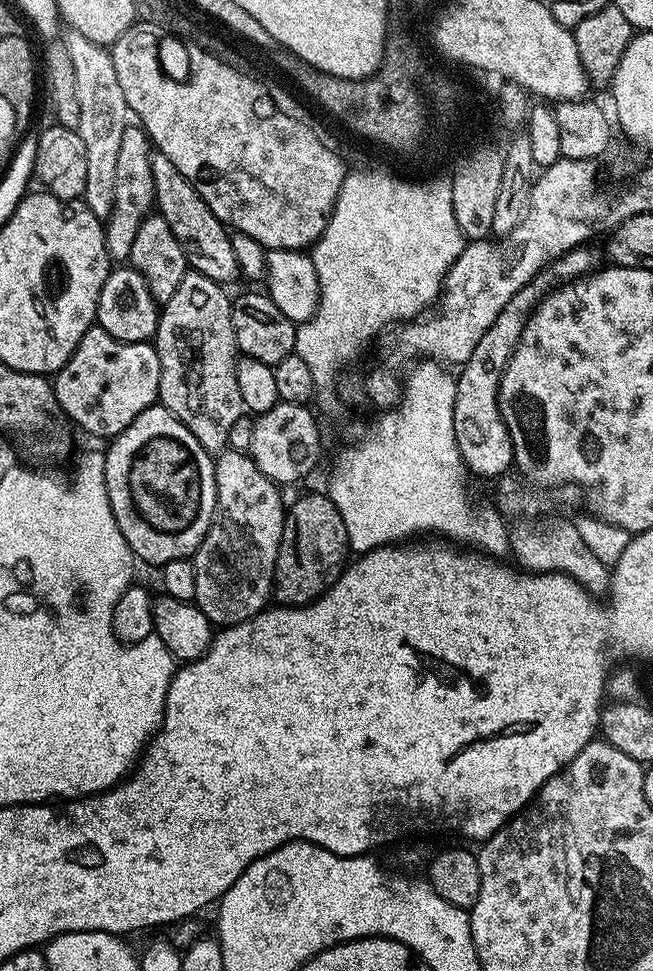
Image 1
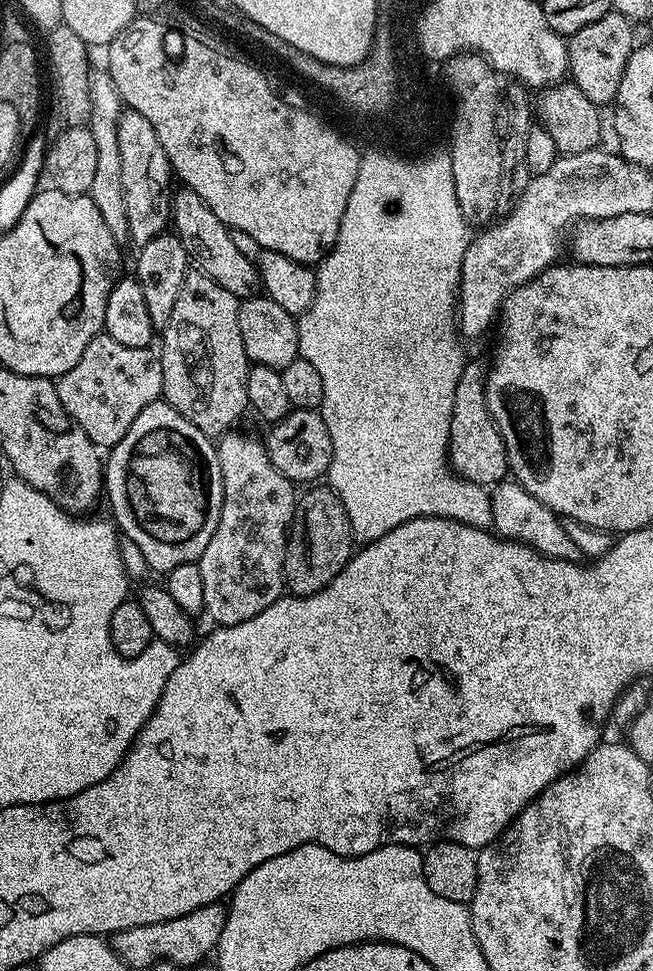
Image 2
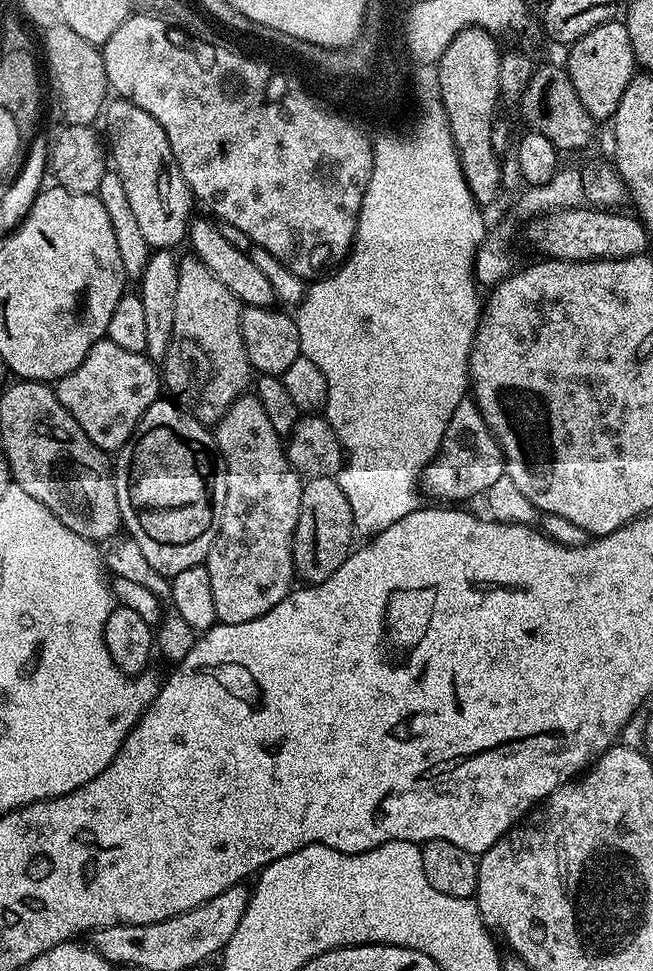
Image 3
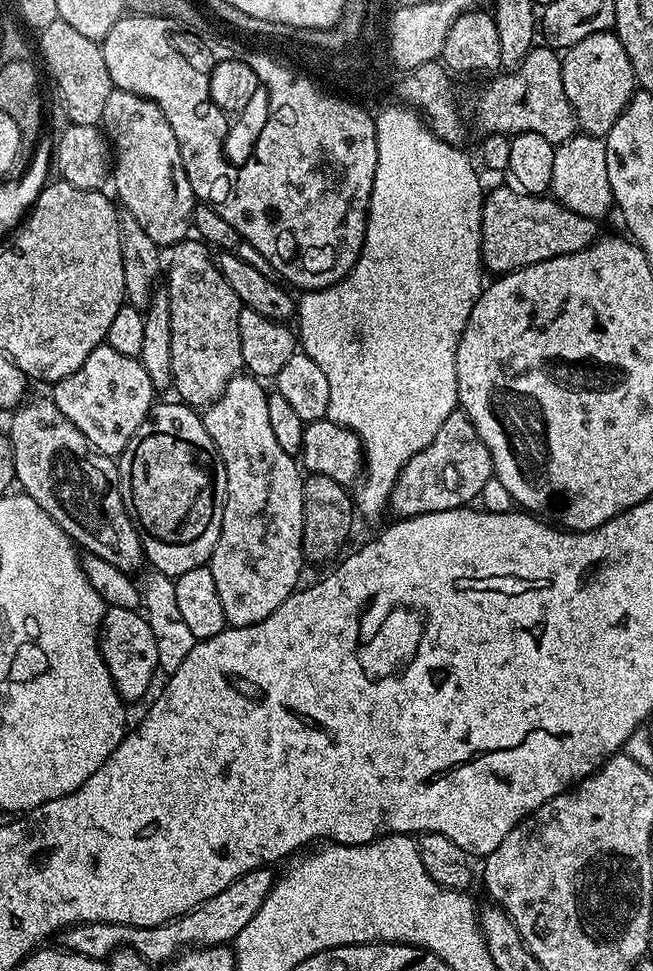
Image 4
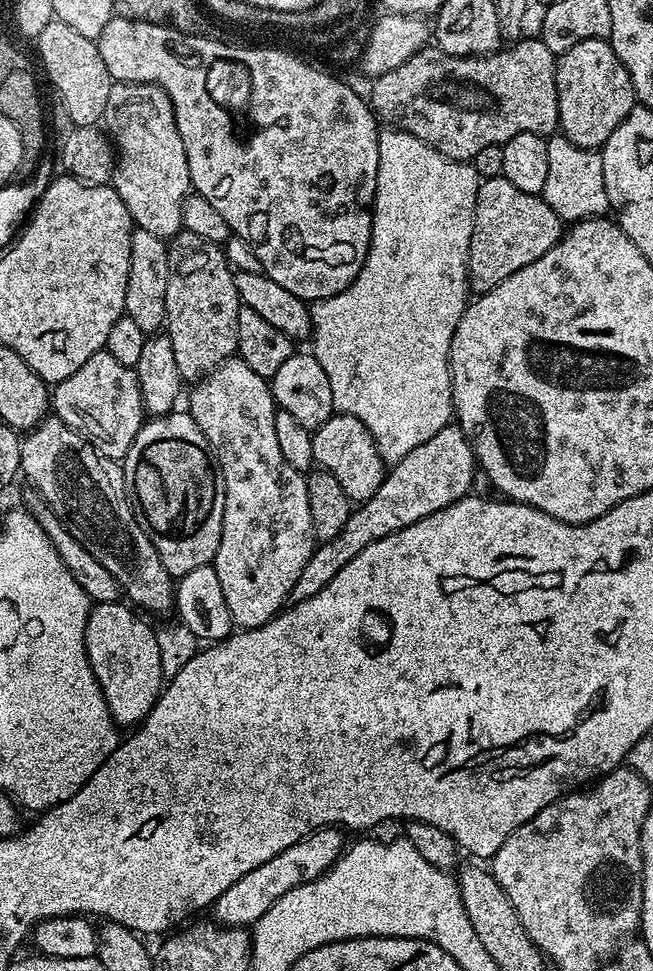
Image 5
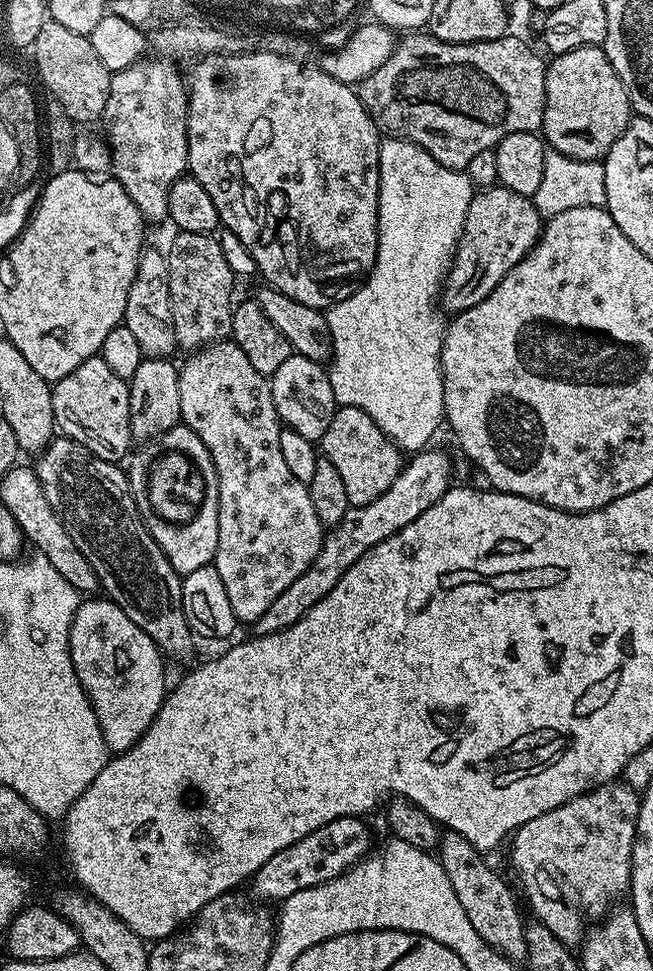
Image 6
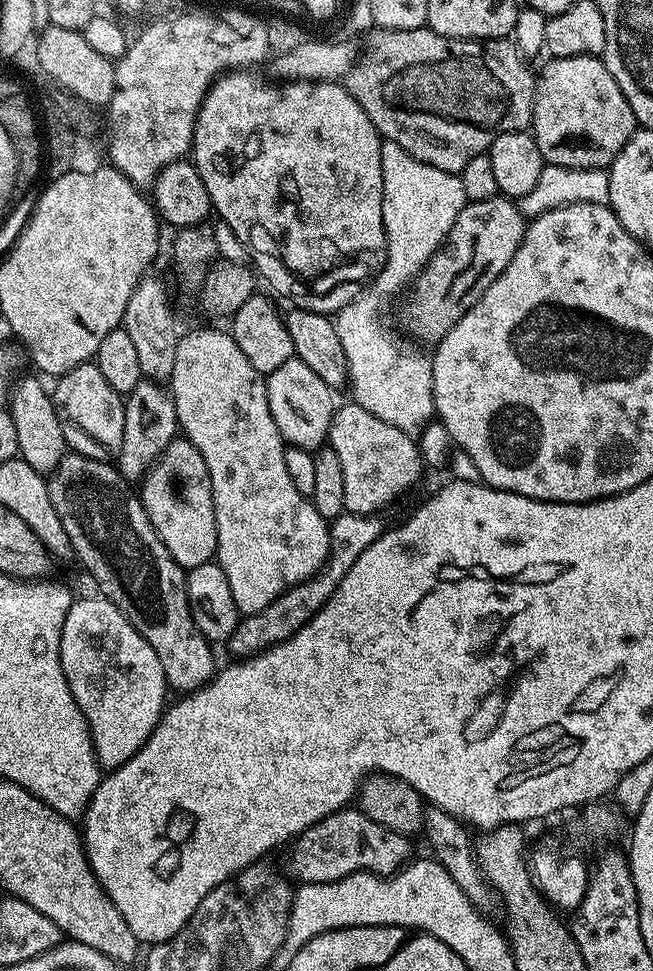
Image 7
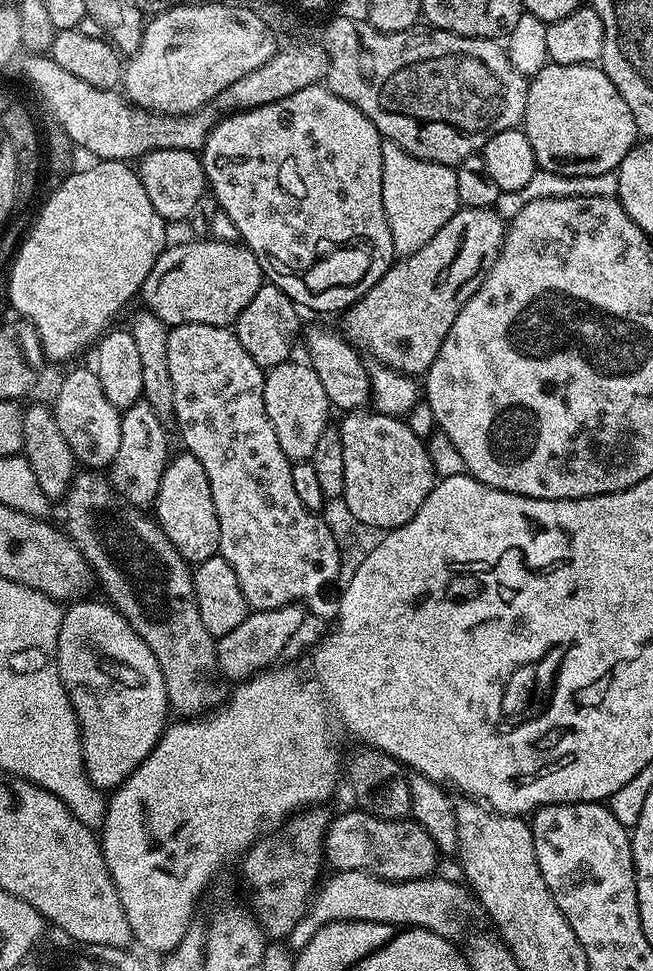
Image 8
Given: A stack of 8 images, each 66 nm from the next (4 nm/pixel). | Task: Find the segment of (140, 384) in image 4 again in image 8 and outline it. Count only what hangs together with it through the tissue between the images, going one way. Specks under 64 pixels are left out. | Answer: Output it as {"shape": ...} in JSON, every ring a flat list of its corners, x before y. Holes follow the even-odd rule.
{"shape":[[91,367,76,368,65,374,56,392,54,415,58,430,62,430,62,438,66,438,66,446,70,446,85,469,104,470,111,466,122,442,122,412,112,405,106,394,102,394,102,382,98,382,95,370]]}

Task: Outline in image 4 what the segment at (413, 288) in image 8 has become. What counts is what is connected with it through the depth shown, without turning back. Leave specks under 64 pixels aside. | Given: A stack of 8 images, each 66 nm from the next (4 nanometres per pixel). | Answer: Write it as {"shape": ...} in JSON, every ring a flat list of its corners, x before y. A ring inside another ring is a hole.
{"shape":[[515,187,496,188,484,198,480,227,480,259,492,274,513,272,528,264,572,254,598,239,597,221,582,217,547,195,529,196]]}

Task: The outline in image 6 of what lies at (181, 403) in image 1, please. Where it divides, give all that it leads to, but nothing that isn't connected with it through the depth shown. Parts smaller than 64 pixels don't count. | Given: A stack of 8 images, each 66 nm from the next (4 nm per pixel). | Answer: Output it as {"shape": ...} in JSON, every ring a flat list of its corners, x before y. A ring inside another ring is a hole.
{"shape":[[175,233,172,249,167,249,170,266,170,310,174,310,174,334,181,349,199,350,227,341,232,335,232,281,226,251,212,234]]}

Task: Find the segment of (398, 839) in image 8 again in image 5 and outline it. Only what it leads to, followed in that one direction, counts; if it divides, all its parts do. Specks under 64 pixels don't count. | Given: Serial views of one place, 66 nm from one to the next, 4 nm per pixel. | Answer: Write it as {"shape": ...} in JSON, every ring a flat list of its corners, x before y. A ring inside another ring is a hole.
{"shape":[[339,827,320,828,308,836,303,836,294,846,286,846,282,854,274,854,270,862,262,862,262,866,254,866,250,874,242,874,226,894,222,894,212,903,211,915,216,915,215,923,225,928,243,928,255,925,256,921,282,898,282,894,294,890,294,886,302,886,306,882,316,880,327,868,346,851,345,833]]}

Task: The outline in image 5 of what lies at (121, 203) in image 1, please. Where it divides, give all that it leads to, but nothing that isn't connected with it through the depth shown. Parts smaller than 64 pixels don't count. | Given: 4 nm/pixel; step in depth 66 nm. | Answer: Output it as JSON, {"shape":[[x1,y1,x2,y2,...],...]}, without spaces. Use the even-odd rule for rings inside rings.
{"shape":[[113,83,110,98,106,98,102,124,115,149,115,171,110,184,116,189,118,198,126,202,133,225,155,236,175,236,182,228,182,206,184,199,190,195,192,179,186,162,186,150,182,150,182,134,178,134,172,100,166,90,156,84]]}

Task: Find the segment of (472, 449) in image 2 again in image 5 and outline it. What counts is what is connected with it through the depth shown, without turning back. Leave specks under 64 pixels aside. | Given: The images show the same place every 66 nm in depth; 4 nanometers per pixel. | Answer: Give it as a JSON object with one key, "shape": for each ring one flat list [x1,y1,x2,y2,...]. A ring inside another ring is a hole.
{"shape":[[449,426,438,430,430,442,422,442,422,446,414,446,410,454,395,461,387,469,382,486,359,506,353,507,350,518,346,518,346,526,334,538,323,541,312,553,310,562,306,562,306,570,298,574,298,582,294,582,291,599,293,601,314,598,350,558,362,554,370,542,378,542,378,538,386,538,406,526,414,526,422,518,458,502,473,491,472,479,478,476,476,456,472,452,472,444,459,426]]}

